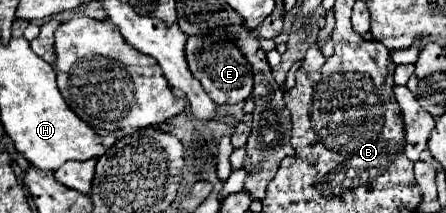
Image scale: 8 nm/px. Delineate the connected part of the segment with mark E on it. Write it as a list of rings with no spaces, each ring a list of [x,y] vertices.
[[[191,36],[185,44],[185,58],[191,74],[201,82],[215,104],[239,104],[253,92],[253,72],[245,54],[235,46],[225,48],[225,44],[229,42],[213,36]]]

